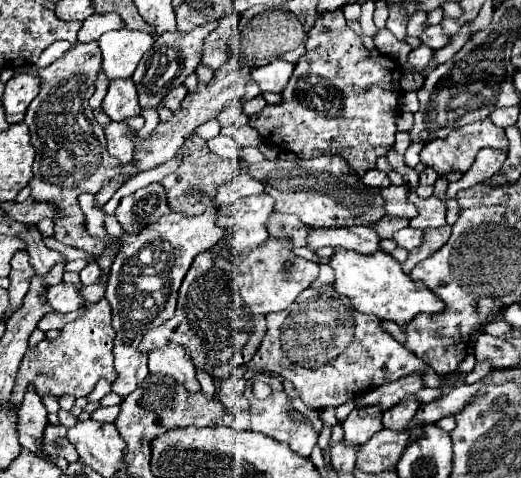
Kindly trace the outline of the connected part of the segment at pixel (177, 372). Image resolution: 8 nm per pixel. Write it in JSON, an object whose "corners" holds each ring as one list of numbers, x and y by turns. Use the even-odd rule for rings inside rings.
{"corners":[[164,347,158,351,152,351,148,355,148,369,152,375,160,373,166,377,172,377,174,381,182,383,186,391,190,393,198,393,200,391,200,383,196,379,196,369,190,363,190,357,186,355,186,351,182,351,182,347]]}

